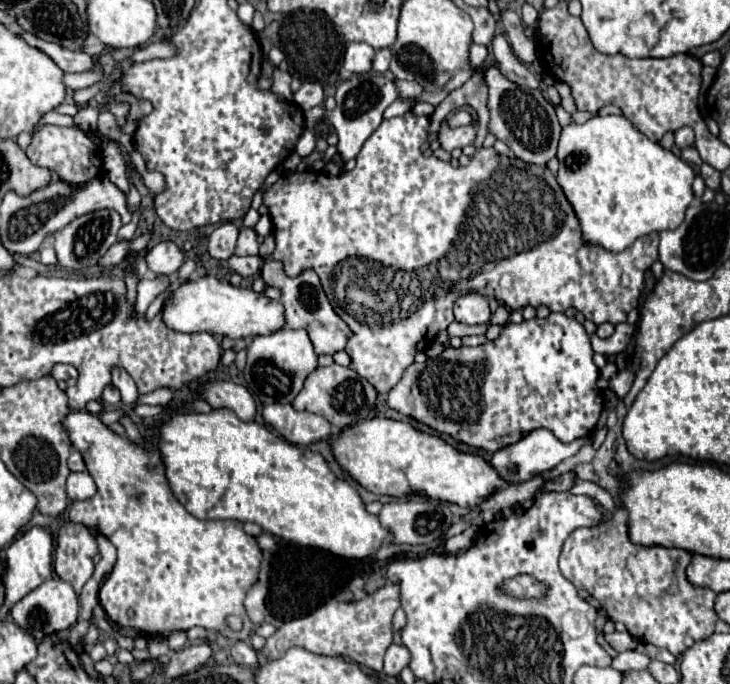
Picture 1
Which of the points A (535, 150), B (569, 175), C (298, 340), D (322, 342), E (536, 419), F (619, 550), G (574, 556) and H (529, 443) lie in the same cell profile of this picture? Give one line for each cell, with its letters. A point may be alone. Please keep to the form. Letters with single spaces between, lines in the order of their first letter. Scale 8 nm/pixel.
A
B
C
D
E
F G
H

